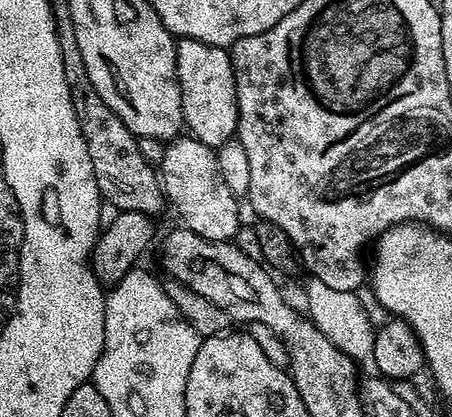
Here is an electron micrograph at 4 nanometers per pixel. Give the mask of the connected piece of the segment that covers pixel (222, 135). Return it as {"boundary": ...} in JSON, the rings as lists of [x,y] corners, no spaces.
{"boundary":[[[180,39],[176,44],[176,76],[182,93],[182,113],[187,134],[213,149],[233,139],[238,125],[238,99],[231,54],[225,48],[211,47],[202,41]]]}

